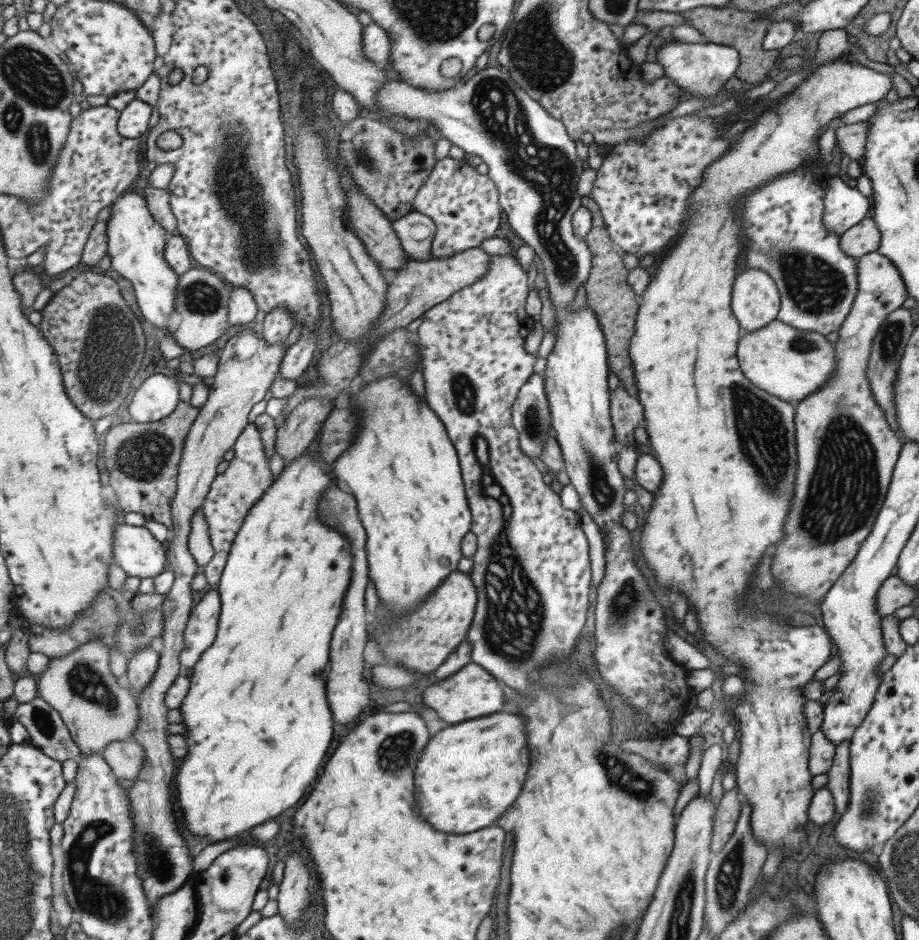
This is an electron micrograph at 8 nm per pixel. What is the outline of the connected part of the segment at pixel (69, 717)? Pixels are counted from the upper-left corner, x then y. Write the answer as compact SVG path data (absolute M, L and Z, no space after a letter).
M103 639L83 643L73 653L51 657L48 669L37 677L39 696L59 711L83 750L81 756L103 753L113 741L134 739L141 730L139 696L117 684L109 666L109 649Z

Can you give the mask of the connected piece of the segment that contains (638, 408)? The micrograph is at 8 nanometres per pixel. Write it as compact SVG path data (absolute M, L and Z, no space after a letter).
M619 382L615 390L610 391L610 394L608 409L614 440L617 444L636 446L637 443L633 438L633 429L642 425L644 420L641 403L636 397L625 392L622 382Z

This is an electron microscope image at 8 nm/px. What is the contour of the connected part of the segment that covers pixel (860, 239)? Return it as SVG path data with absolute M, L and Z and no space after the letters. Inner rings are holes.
M867 216L857 222L857 225L851 226L841 235L841 252L857 260L865 254L873 253L877 250L881 238L879 229L875 227L871 216Z

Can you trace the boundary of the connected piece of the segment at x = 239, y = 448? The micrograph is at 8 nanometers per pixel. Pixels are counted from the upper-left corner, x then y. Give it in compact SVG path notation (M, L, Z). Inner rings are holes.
M254 423L249 424L248 428L240 434L233 449L236 452L236 457L213 482L212 490L209 491L203 506L216 553L213 560L202 571L208 578L209 584L216 586L219 586L222 574L228 564L233 543L236 541L249 511L261 500L261 497L264 497L271 488L271 484L275 482L273 472L269 470L269 461L265 458L261 432Z

